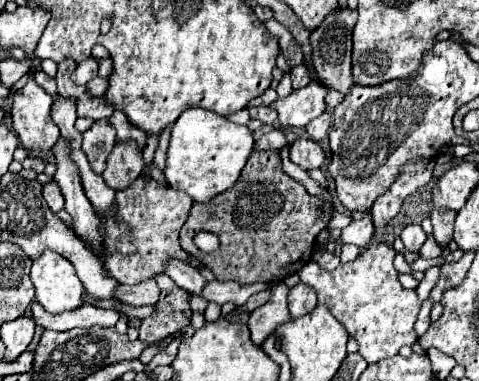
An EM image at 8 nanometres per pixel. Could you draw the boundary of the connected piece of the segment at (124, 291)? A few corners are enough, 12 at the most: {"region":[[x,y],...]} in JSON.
{"region":[[157,282],[124,285],[115,298],[134,307],[158,300]]}

